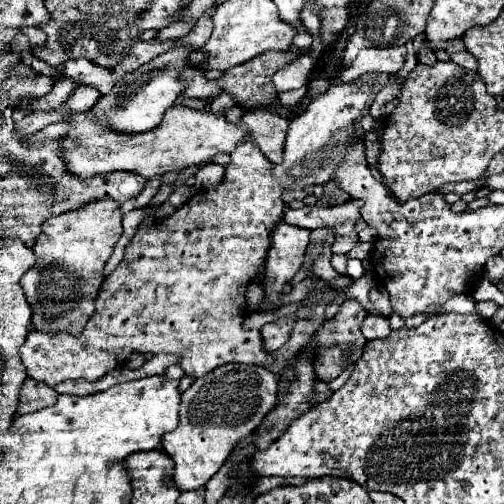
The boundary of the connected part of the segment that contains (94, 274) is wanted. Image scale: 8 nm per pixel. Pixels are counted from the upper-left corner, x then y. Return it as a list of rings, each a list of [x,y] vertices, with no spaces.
[[[101,200],[49,218],[33,244],[35,266],[21,278],[21,288],[33,308],[33,328],[45,334],[73,334],[87,324],[95,310],[95,298],[105,280],[103,268],[123,234],[119,204]]]

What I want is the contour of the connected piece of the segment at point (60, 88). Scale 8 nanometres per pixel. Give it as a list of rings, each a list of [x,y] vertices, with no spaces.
[[[59,78],[49,94],[45,94],[43,98],[33,102],[33,110],[53,110],[53,108],[59,108],[67,100],[71,90],[73,90],[73,82],[69,78]]]

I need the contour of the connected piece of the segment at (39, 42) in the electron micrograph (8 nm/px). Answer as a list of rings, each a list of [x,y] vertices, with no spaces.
[[[21,28],[21,32],[29,38],[29,54],[33,54],[35,48],[45,46],[45,34],[41,32],[41,28]]]

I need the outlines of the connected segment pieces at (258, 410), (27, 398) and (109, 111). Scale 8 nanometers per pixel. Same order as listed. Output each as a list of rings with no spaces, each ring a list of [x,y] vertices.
[[[225,364],[195,380],[181,396],[179,426],[167,432],[161,448],[173,458],[173,482],[179,490],[197,490],[217,474],[239,440],[251,436],[277,402],[277,376],[253,364]]]
[[[27,378],[23,382],[21,396],[19,396],[19,414],[29,414],[41,408],[49,408],[57,400],[57,396],[59,394],[55,388],[49,388],[47,384],[37,382],[33,378]]]
[[[179,46],[171,48],[159,56],[155,56],[151,62],[143,64],[139,70],[125,74],[109,94],[103,94],[97,104],[89,110],[89,118],[103,128],[111,128],[119,134],[143,134],[153,130],[161,120],[167,108],[173,106],[175,98],[181,94],[183,86],[179,84],[179,74],[187,66],[187,56],[195,48]]]

